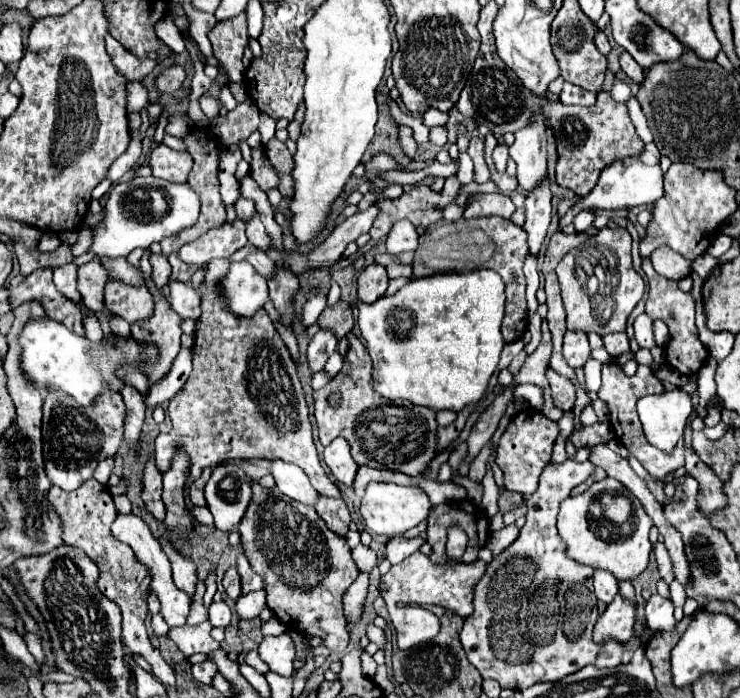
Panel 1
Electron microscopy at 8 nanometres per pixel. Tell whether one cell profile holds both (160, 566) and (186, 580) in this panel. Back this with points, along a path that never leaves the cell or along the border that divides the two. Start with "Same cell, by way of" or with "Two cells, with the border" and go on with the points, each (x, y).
Two cells, with the border (159, 541), (170, 560), (176, 587), (192, 598)

